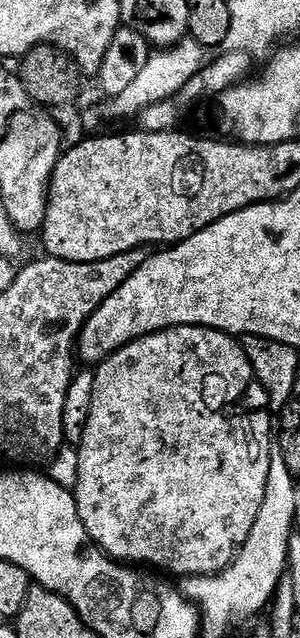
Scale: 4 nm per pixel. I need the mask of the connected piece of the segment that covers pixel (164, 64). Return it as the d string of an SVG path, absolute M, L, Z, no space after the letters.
M184 37L171 48L159 49L151 53L145 66L142 66L141 73L130 82L128 89L122 90L122 94L112 99L103 101L104 104L94 107L90 106L81 111L81 124L85 131L96 132L102 124L102 120L114 120L116 118L133 119L148 105L158 103L158 101L175 97L185 86L190 78L198 75L210 60L209 51L201 46L192 37Z

